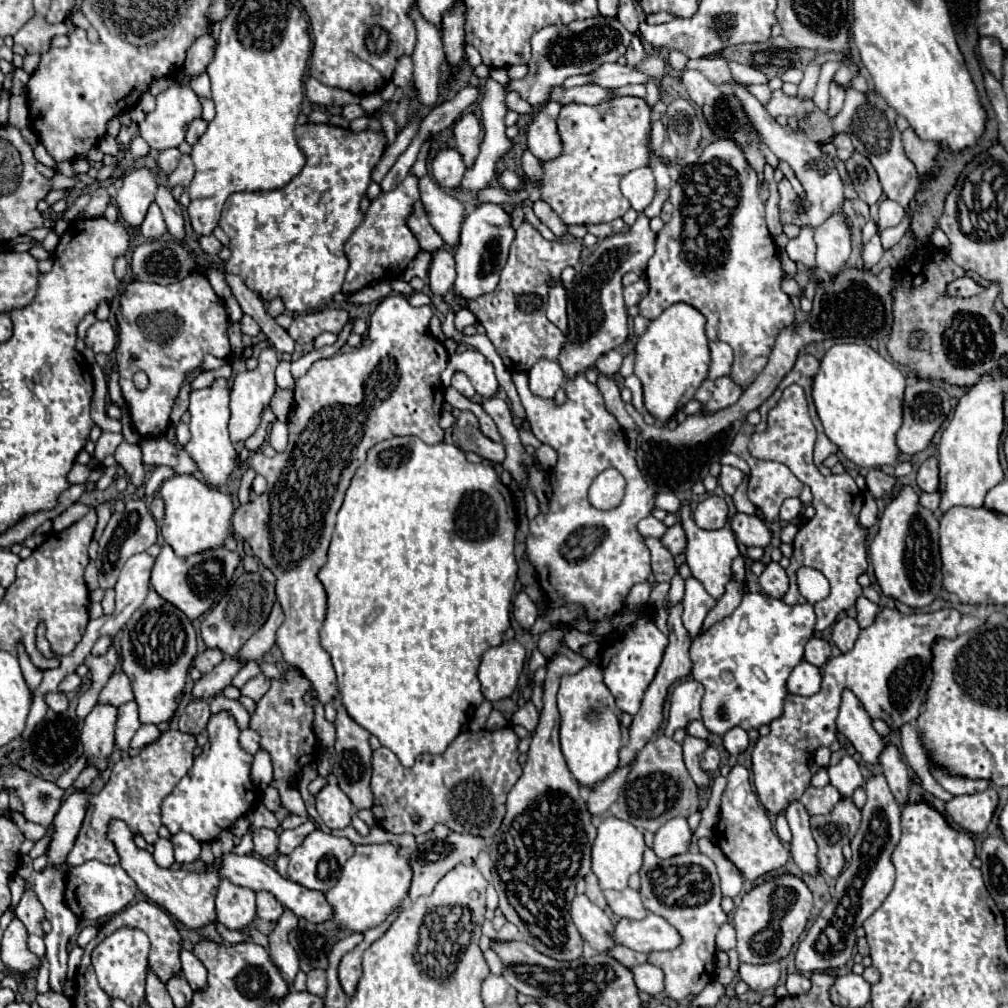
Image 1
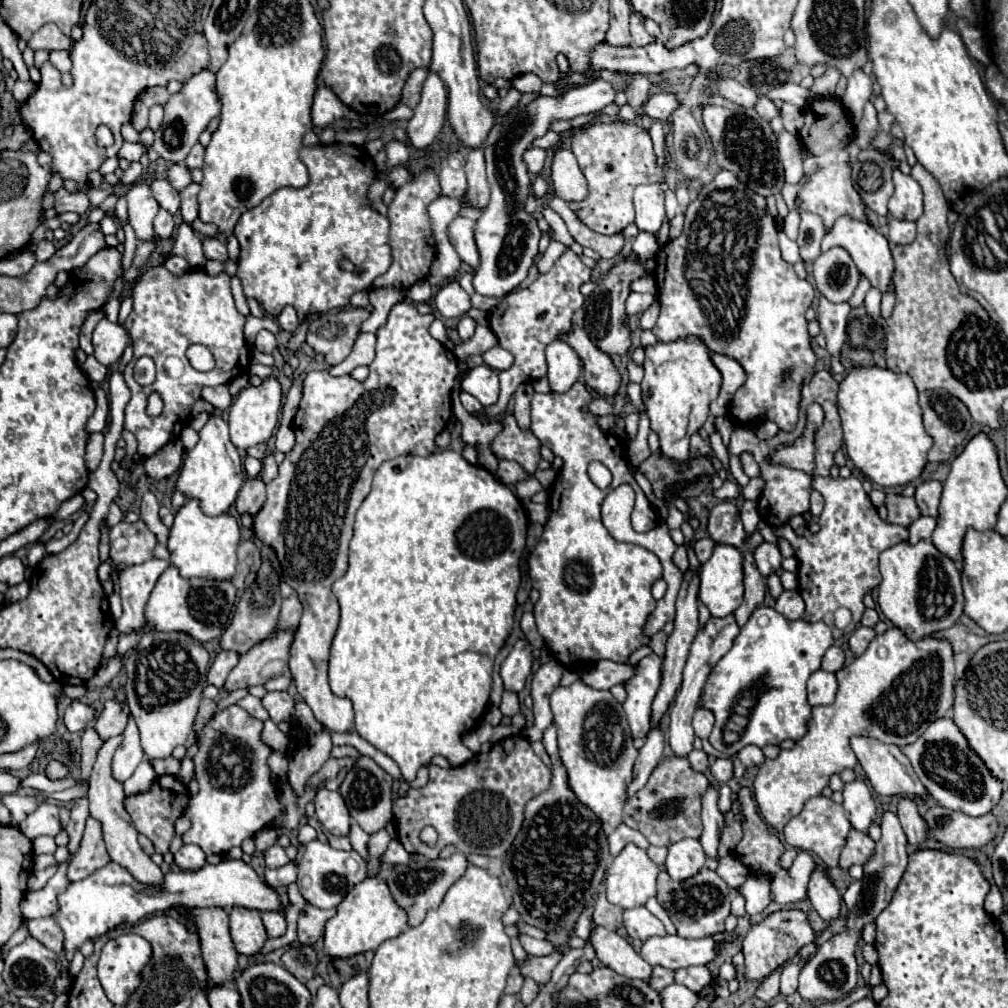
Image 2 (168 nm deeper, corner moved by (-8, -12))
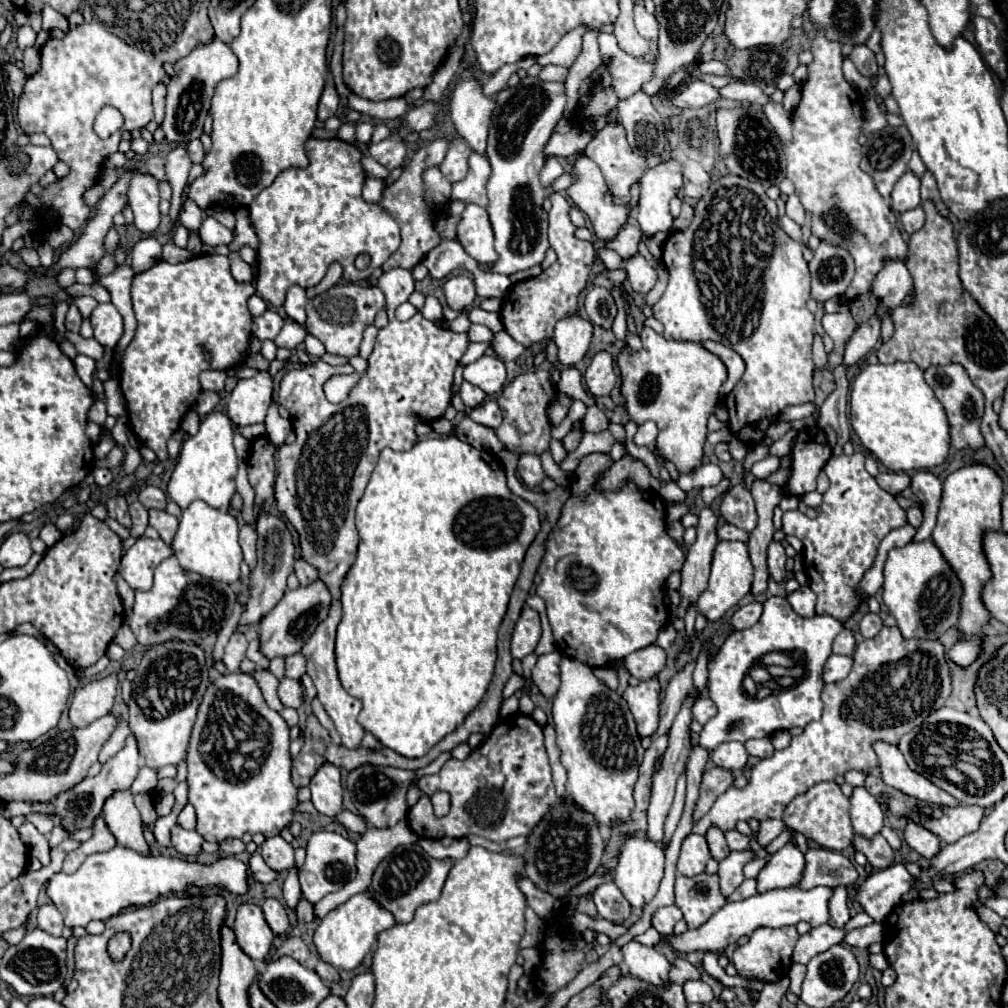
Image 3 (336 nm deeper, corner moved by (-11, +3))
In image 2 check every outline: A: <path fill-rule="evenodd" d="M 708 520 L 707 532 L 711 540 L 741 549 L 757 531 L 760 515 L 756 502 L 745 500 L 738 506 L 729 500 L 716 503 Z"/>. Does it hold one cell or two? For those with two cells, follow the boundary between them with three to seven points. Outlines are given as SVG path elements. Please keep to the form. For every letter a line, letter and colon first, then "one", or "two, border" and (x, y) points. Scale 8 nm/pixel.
A: two, border (739, 506), (739, 518), (744, 529), (745, 541)

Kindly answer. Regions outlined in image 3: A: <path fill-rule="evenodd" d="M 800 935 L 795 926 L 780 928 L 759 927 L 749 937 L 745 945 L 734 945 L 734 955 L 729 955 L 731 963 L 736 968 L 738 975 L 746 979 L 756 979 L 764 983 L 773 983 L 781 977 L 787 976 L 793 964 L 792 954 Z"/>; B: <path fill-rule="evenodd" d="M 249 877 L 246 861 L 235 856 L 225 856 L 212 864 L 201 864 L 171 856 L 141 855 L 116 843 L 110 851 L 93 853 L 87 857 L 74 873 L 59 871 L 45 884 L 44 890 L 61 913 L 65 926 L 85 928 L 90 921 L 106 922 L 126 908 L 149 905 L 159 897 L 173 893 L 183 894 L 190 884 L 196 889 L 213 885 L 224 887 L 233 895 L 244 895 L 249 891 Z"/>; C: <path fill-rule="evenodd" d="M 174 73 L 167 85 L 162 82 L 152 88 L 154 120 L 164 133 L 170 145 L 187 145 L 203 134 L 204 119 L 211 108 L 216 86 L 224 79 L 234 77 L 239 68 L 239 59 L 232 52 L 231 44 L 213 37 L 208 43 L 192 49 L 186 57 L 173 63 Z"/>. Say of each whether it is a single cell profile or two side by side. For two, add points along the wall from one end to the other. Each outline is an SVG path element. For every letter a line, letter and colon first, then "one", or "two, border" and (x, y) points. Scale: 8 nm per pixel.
A: one
B: one
C: two, border (167, 85), (164, 115), (160, 125)

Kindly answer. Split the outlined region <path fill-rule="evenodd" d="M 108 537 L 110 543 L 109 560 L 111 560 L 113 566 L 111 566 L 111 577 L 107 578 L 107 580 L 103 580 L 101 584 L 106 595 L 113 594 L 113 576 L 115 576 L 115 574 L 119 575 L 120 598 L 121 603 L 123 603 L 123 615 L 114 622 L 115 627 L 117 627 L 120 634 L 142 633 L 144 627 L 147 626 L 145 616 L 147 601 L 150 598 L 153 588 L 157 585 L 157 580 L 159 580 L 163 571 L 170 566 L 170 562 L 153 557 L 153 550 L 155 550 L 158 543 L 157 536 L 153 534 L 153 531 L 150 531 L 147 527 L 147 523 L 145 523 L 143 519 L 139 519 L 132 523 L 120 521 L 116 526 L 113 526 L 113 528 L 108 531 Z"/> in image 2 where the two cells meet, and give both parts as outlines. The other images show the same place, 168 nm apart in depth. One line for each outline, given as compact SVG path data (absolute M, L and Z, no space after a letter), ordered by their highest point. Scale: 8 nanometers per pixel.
M143 519L132 523L120 521L108 531L108 537L110 543L109 560L111 560L113 566L111 566L111 577L101 582L106 595L113 594L113 576L115 574L120 575L123 570L131 568L131 566L143 564L143 562L154 558L153 550L158 543L157 536L153 534L153 531L150 531Z
M154 557L121 572L119 579L123 615L114 622L120 634L142 633L147 626L147 601L168 566L170 562Z

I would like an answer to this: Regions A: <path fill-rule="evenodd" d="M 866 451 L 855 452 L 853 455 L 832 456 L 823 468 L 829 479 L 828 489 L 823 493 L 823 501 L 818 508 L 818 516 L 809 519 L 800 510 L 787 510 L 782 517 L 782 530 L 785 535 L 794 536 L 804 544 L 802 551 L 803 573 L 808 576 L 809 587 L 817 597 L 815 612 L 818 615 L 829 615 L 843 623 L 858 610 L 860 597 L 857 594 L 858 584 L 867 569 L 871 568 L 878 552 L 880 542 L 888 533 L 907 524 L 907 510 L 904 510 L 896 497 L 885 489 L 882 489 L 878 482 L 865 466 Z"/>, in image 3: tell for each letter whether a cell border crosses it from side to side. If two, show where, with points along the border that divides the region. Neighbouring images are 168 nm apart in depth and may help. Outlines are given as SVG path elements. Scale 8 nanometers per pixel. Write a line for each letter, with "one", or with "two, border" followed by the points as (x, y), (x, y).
A: one

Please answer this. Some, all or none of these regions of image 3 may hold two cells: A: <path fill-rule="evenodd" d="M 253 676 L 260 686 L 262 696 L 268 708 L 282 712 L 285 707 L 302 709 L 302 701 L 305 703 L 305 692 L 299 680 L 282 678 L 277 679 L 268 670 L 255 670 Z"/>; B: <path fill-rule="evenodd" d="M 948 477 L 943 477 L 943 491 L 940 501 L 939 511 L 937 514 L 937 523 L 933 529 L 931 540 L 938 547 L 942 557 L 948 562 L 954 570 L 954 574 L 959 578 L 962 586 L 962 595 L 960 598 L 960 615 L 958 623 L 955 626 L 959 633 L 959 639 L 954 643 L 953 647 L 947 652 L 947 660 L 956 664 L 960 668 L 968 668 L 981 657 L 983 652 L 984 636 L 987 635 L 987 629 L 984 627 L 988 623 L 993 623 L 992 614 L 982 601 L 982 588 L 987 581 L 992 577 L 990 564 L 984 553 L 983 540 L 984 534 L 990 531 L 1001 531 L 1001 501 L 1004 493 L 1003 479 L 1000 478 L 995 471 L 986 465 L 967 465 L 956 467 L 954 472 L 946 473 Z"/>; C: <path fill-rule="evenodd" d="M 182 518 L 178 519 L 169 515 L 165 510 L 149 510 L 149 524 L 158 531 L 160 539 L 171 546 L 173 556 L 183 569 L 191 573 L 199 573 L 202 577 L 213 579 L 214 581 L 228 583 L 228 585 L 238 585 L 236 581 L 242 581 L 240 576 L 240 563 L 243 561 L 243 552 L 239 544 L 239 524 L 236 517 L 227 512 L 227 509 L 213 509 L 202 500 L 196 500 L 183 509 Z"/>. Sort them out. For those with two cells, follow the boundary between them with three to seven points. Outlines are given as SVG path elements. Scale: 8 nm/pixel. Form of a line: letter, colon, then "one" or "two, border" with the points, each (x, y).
A: two, border (279, 680), (276, 691), (284, 707)
B: one
C: two, border (179, 519), (175, 533), (171, 546)

